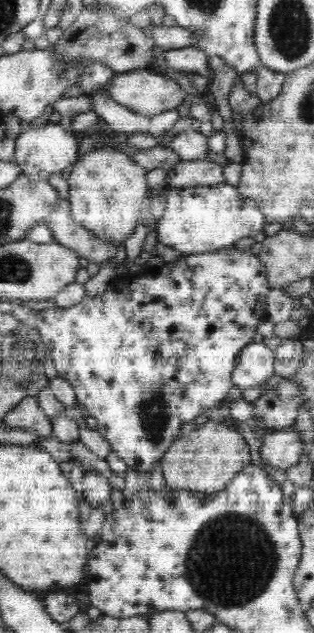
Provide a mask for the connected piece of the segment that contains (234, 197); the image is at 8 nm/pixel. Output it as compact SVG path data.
M224 183L169 189L165 213L159 219L156 231L160 244L182 255L192 255L226 249L243 238L252 238L263 231L266 223L265 216L248 197L243 197L234 185Z

